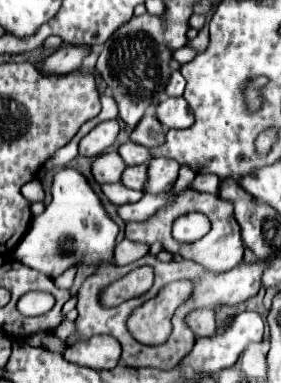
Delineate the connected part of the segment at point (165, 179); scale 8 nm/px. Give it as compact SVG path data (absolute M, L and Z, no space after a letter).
M152 159L148 165L148 179L144 185L144 193L164 193L168 191L176 177L180 165L170 159Z

